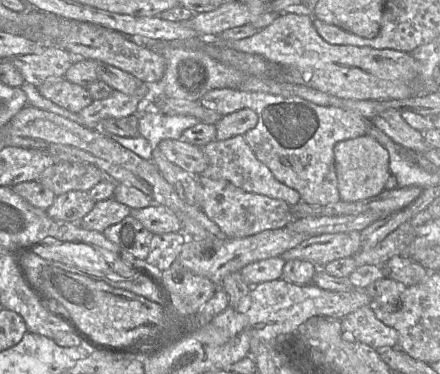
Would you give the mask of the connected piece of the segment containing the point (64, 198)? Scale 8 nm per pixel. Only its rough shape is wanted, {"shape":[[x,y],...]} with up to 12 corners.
{"shape":[[88,191],[56,196],[46,212],[80,223],[95,203]]}

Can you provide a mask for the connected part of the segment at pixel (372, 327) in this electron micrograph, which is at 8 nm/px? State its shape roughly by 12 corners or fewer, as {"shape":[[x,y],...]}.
{"shape":[[370,305],[341,321],[343,339],[375,350],[398,347],[398,332]]}

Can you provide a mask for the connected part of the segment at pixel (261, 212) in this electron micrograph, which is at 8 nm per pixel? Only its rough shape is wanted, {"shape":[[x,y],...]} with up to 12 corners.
{"shape":[[199,175],[200,208],[231,239],[288,226],[283,200]]}

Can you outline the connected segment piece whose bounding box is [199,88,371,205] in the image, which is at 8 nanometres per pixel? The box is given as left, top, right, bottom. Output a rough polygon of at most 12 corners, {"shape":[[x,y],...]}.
{"shape":[[241,88],[199,103],[250,108],[243,136],[308,204],[340,200],[334,146],[366,134],[357,112]]}

